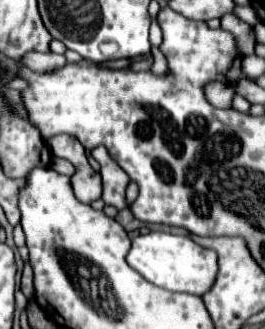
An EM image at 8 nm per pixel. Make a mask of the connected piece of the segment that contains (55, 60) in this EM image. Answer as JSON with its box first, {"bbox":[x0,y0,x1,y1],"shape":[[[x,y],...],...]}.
{"bbox":[21,51,65,73],"shape":[[[47,51],[47,53],[27,53],[21,61],[23,61],[25,67],[43,73],[47,69],[57,69],[59,65],[63,65],[65,63],[65,57]]]}

